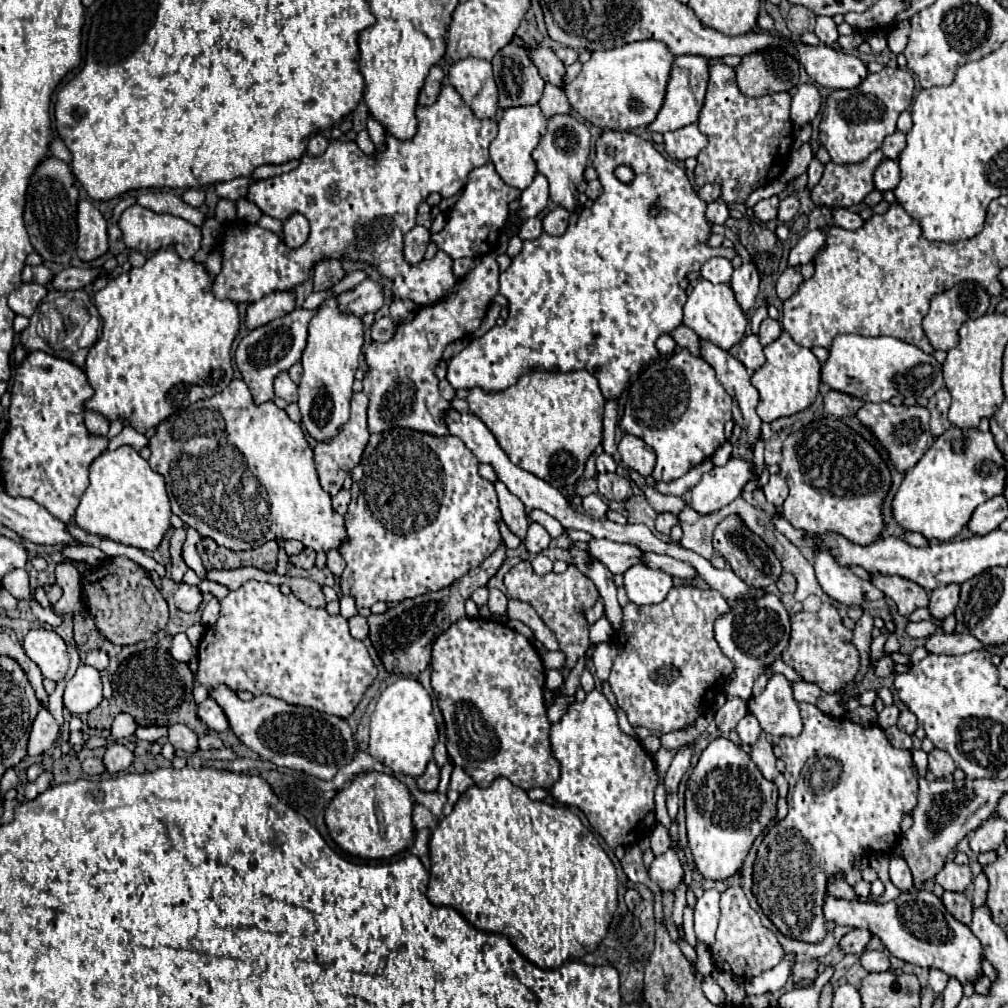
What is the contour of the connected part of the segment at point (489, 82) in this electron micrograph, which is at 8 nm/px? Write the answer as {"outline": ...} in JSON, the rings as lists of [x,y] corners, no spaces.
{"outline":[[[460,59],[450,67],[450,85],[472,107],[478,119],[494,119],[498,111],[498,89],[492,63],[484,59]]]}

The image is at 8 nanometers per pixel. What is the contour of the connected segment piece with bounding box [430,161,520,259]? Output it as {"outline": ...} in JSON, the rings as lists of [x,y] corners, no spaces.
{"outline":[[[488,161],[482,167],[476,167],[468,175],[468,183],[456,201],[456,205],[448,213],[448,223],[440,233],[432,233],[432,241],[440,251],[450,255],[452,259],[462,257],[482,257],[496,249],[500,231],[508,217],[510,201],[520,199],[520,189],[508,187],[494,169],[494,163]]]}

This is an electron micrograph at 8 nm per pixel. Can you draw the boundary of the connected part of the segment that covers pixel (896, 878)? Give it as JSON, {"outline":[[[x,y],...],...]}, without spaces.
{"outline":[[[900,857],[890,859],[890,881],[900,891],[906,891],[906,889],[912,887],[912,873],[910,873],[910,869],[908,869],[904,859],[900,859]]]}

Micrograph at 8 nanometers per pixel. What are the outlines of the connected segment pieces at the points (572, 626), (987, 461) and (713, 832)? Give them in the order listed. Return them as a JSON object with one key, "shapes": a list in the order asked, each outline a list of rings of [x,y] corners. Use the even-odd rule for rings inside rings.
{"shapes":[[[[520,561],[516,567],[512,567],[506,573],[504,583],[508,589],[508,599],[520,599],[530,603],[540,615],[540,619],[546,623],[546,627],[554,631],[560,643],[560,651],[566,655],[566,667],[572,669],[588,649],[588,623],[586,619],[582,619],[582,611],[592,607],[598,599],[598,589],[594,587],[594,583],[584,577],[574,565],[570,565],[562,575],[536,575],[530,561]]],[[[952,427],[934,441],[916,467],[906,471],[892,501],[894,519],[906,531],[920,533],[926,539],[950,541],[968,525],[980,503],[1002,495],[1004,485],[1006,455],[1002,455],[1002,449],[994,443],[994,435],[990,431],[982,433],[978,429]]],[[[716,737],[702,751],[698,765],[694,767],[688,787],[686,787],[686,831],[688,845],[696,863],[696,869],[704,879],[728,879],[742,869],[742,863],[754,843],[754,839],[764,831],[764,827],[776,817],[776,801],[778,789],[772,781],[768,781],[748,753],[742,751],[740,745],[726,737]]]]}

